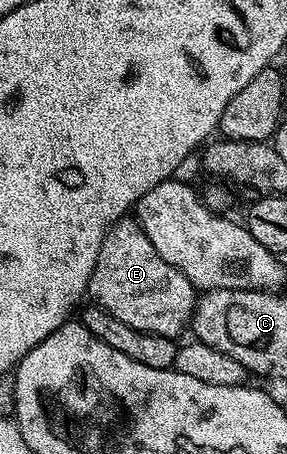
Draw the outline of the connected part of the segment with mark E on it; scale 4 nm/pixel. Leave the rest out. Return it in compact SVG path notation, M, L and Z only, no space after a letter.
M134 218L118 220L105 234L103 245L97 254L97 266L93 266L93 274L89 278L87 291L90 299L95 299L92 301L98 307L113 314L113 318L121 318L125 326L133 326L133 330L156 332L172 338L178 337L178 332L190 325L197 299L195 285L189 282L189 278L185 278L185 274L181 274L181 270L177 270L177 266L165 262L165 258L157 254L153 242L149 242L145 230L141 230L139 221Z

